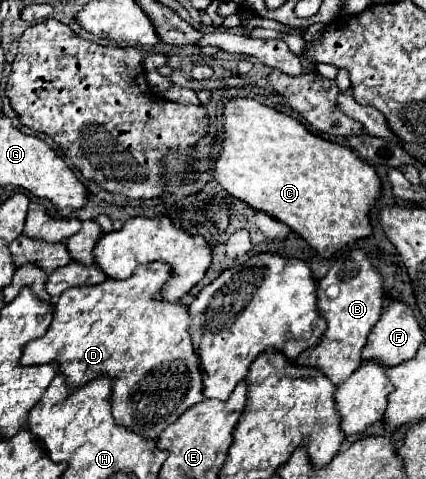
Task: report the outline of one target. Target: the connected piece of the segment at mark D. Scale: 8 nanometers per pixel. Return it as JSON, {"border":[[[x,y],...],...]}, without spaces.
{"border":[[[152,262],[136,268],[134,274],[126,280],[104,280],[98,286],[68,288],[52,306],[52,324],[48,332],[44,334],[44,338],[38,338],[24,348],[20,364],[38,366],[56,362],[60,374],[64,374],[66,384],[72,390],[82,388],[84,384],[100,376],[108,376],[112,380],[110,400],[116,424],[136,432],[146,440],[158,440],[160,432],[164,432],[168,424],[174,424],[188,408],[204,400],[200,362],[194,354],[188,334],[188,308],[180,302],[170,304],[152,298],[156,292],[160,292],[168,278],[168,264]]]}

